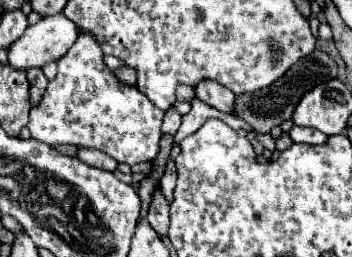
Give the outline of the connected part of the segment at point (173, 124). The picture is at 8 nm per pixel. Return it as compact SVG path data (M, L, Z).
M174 108L166 110L164 122L162 122L162 134L170 134L170 136L174 136L176 130L180 128L180 120L182 120L182 116L180 116Z

